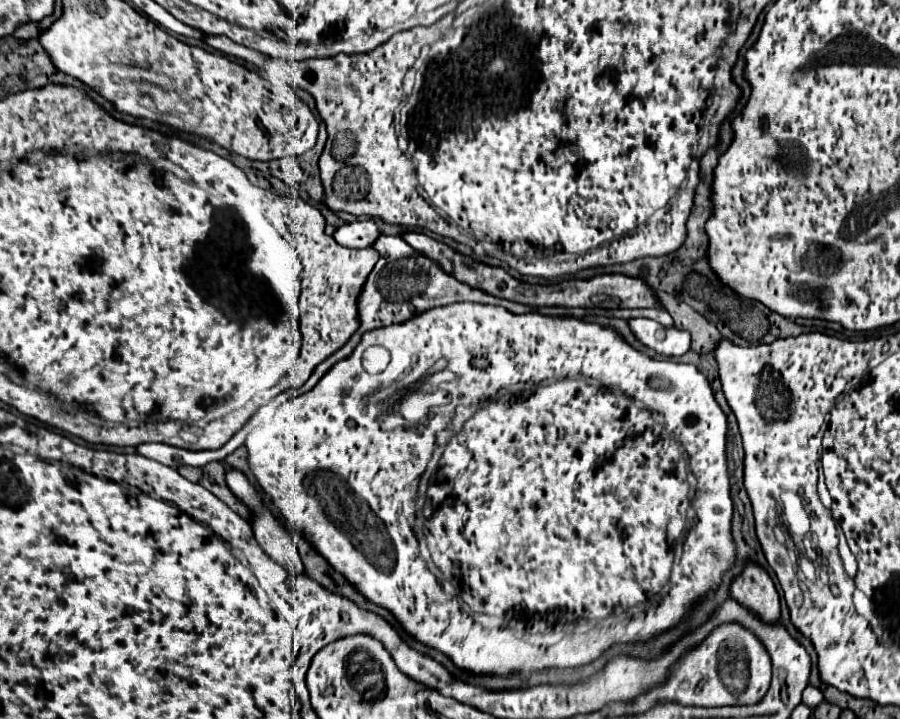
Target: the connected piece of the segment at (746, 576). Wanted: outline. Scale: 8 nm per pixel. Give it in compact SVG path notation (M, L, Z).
M748 561L742 573L732 581L730 595L768 623L780 619L780 599L776 587L766 569L754 561Z

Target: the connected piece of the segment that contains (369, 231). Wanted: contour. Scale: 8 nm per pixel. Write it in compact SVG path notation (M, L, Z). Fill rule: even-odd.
M354 221L346 223L334 231L334 239L346 247L372 247L378 237L378 227L374 221Z

